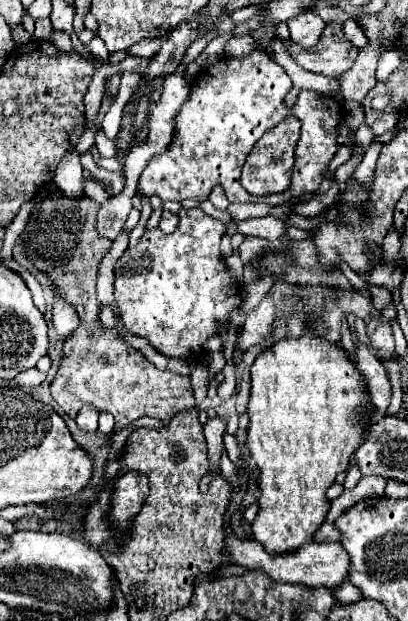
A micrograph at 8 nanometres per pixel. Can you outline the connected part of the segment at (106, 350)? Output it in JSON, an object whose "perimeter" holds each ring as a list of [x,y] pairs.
{"perimeter":[[[48,197],[40,211],[30,217],[22,233],[32,263],[50,275],[64,299],[74,305],[80,315],[80,327],[64,341],[62,359],[50,383],[50,393],[72,419],[76,419],[82,405],[94,405],[98,411],[112,413],[116,431],[142,415],[158,417],[168,425],[176,413],[186,411],[186,407],[196,407],[190,377],[156,369],[138,349],[126,345],[116,327],[106,329],[100,323],[100,301],[96,295],[98,265],[110,251],[112,241],[100,239],[94,231],[98,209],[100,205],[88,197],[80,201],[70,201],[66,197],[54,201]]]}

